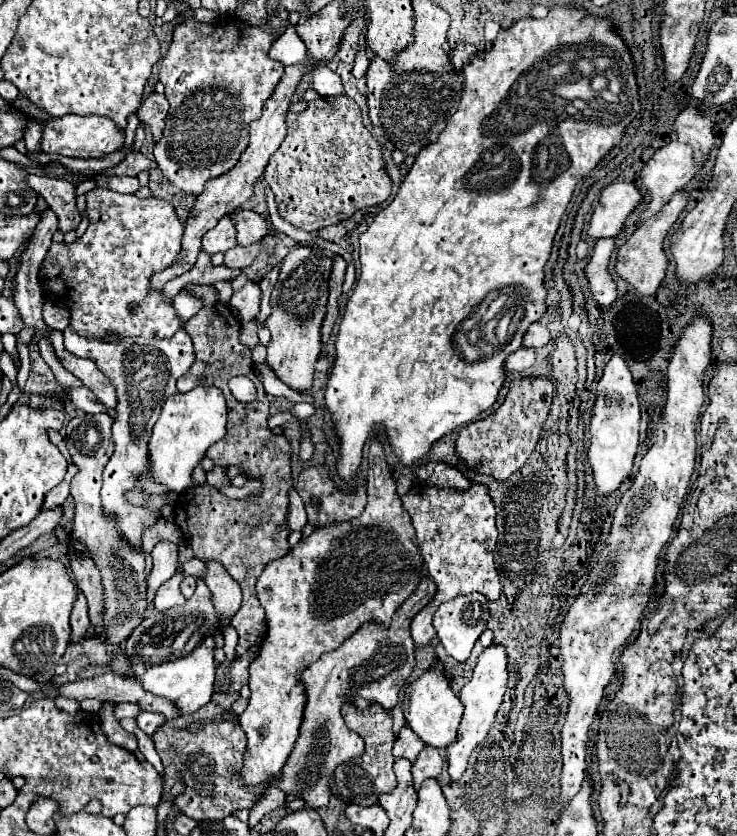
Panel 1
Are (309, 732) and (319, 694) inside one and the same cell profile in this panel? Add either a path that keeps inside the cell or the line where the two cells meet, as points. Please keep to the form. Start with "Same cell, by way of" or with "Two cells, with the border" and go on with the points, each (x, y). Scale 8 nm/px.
Same cell, by way of (313, 712)

